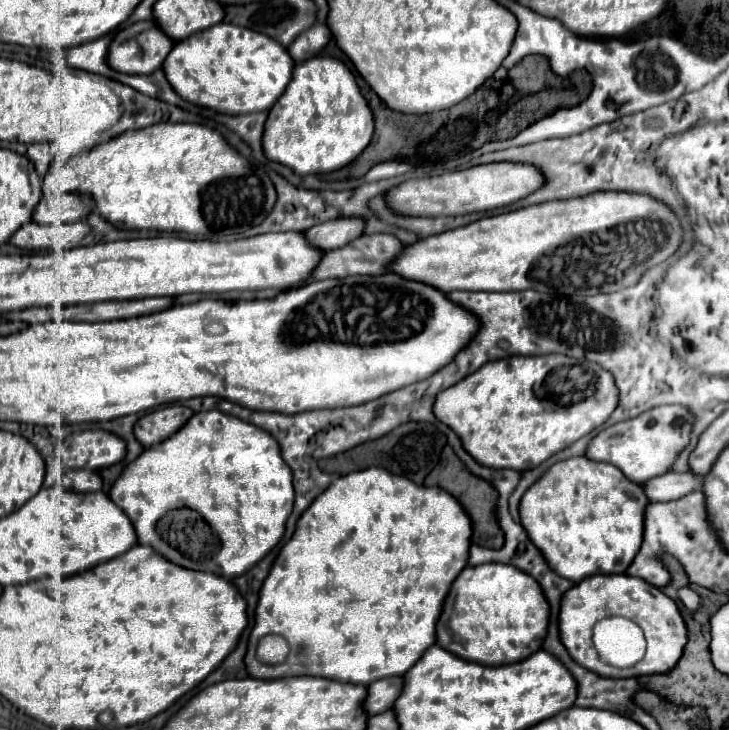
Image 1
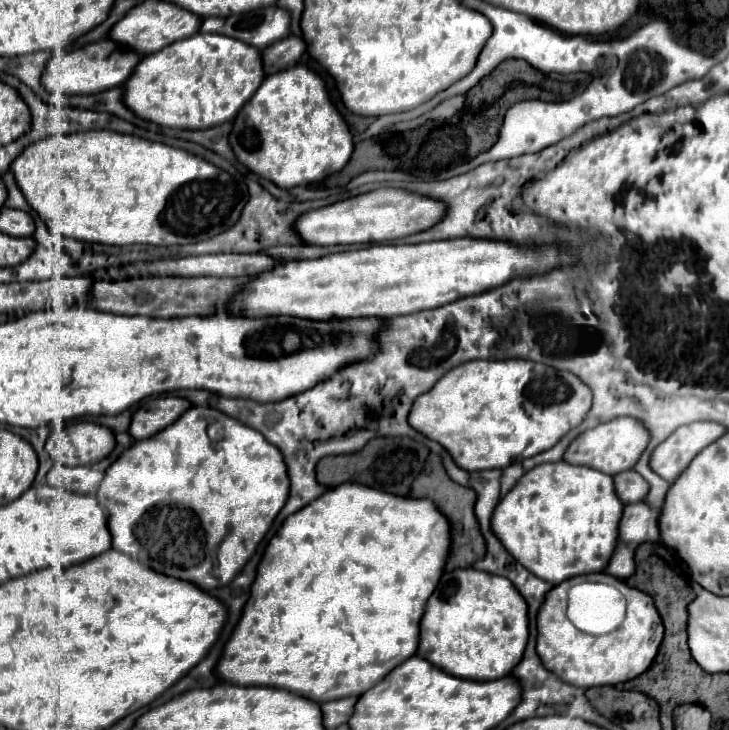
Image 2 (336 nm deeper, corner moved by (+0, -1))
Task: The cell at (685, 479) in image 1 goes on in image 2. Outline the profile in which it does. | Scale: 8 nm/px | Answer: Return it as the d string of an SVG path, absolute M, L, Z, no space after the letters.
M626 470L614 476L614 488L622 504L640 502L648 494L648 482L634 470Z

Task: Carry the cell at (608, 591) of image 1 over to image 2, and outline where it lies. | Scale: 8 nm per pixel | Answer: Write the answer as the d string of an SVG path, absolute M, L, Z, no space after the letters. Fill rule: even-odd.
M606 572L574 576L574 578L560 582L558 586L554 586L546 594L544 604L538 610L536 626L538 626L536 652L538 652L540 660L544 662L544 668L552 670L562 682L568 682L578 688L592 688L592 686L606 686L606 684L614 686L614 684L628 682L628 680L644 674L650 668L652 660L656 658L658 646L664 636L664 626L656 614L656 608L652 606L652 598L648 598L648 594L644 594L636 588L626 586L622 580L618 580ZM588 580L612 584L614 588L618 588L626 596L628 610L626 610L626 618L618 630L604 634L604 636L590 636L586 632L580 632L566 618L568 590L574 584L588 582Z

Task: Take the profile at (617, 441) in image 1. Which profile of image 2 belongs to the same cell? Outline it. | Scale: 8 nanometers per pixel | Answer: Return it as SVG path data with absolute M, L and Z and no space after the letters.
M614 418L610 422L604 422L604 424L598 424L596 428L586 430L578 438L574 438L570 442L570 446L566 448L562 460L568 464L590 466L594 470L614 476L618 472L632 470L646 444L648 444L648 430L644 430L640 426L640 422L636 422L634 418Z

